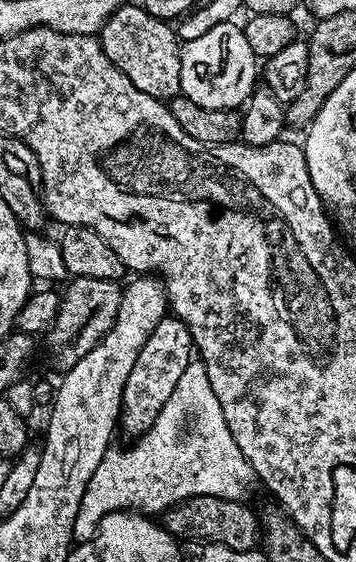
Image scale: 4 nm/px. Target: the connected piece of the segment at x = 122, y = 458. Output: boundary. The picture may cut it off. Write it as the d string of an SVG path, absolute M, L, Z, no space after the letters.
M193 362L181 374L181 382L177 382L153 426L132 444L135 444L132 448L112 447L101 458L101 466L93 470L71 531L76 541L94 538L101 518L110 512L121 512L132 506L147 510L150 504L166 510L194 496L243 500L251 480L253 484L256 479L251 463L241 454L237 442L233 442L229 426L225 426L221 402L217 402L217 394L213 394L209 374L201 362Z

